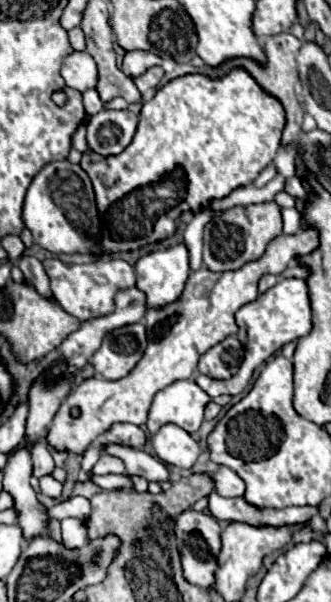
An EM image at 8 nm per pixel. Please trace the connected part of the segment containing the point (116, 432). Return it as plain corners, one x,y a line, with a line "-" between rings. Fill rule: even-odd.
117,423
113,425
107,433
105,439
109,443
117,443
117,445
125,445
125,447
135,447
141,449
147,443
147,435
141,427
131,425
131,423

